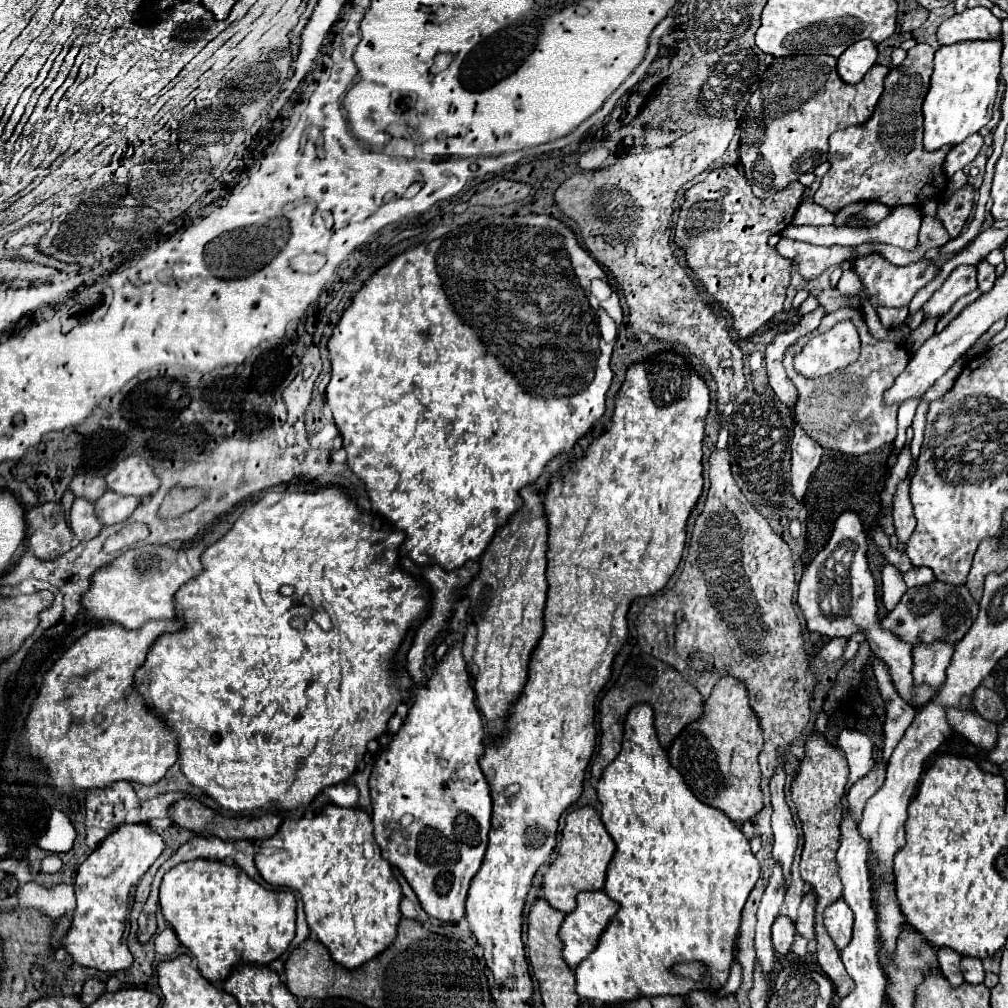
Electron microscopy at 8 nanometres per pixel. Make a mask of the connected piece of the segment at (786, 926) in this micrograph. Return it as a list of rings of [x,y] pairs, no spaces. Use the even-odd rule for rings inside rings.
[[[778,917],[772,925],[772,943],[776,953],[786,955],[790,951],[790,945],[794,943],[794,937],[796,937],[794,923],[788,917]]]

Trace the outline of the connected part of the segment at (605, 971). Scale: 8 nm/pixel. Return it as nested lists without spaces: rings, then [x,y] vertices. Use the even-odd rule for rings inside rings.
[[[636,705],[630,709],[626,725],[624,725],[624,741],[622,741],[622,751],[618,753],[618,757],[606,767],[606,771],[600,777],[598,783],[598,799],[602,803],[602,823],[606,827],[606,831],[612,835],[614,843],[616,843],[616,853],[608,865],[608,875],[606,875],[606,885],[604,885],[604,893],[616,901],[620,905],[620,911],[616,913],[616,917],[610,921],[608,929],[602,933],[598,947],[592,951],[592,955],[588,955],[588,959],[582,963],[582,967],[576,969],[576,991],[580,995],[580,999],[592,1001],[592,1003],[600,1003],[600,1005],[616,1005],[620,1007],[626,1001],[634,1001],[640,997],[658,997],[658,995],[688,995],[690,991],[696,989],[708,989],[708,991],[718,991],[726,985],[728,975],[730,975],[730,967],[734,963],[734,947],[736,947],[736,937],[738,937],[738,929],[740,929],[740,913],[742,907],[750,895],[750,891],[754,889],[758,877],[760,877],[760,865],[758,859],[750,853],[750,841],[742,835],[742,831],[718,809],[712,809],[708,805],[704,805],[702,801],[694,799],[692,791],[686,787],[682,775],[678,775],[678,771],[674,771],[674,767],[670,767],[668,761],[668,753],[660,747],[658,737],[654,735],[654,713],[650,711],[650,705]],[[690,961],[700,961],[706,967],[706,975],[704,981],[698,983],[698,987],[682,987],[682,977],[674,977],[672,967],[676,963],[690,963]]]

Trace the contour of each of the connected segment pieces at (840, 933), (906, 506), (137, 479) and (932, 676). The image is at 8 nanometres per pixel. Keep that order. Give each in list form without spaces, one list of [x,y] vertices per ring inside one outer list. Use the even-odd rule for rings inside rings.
[[[838,899],[830,907],[826,907],[824,927],[838,949],[844,949],[850,943],[852,925],[854,925],[854,913],[850,911],[850,907],[846,907],[844,899]]]
[[[902,479],[896,487],[894,493],[894,527],[896,527],[896,535],[900,543],[906,543],[906,539],[912,535],[914,525],[916,525],[916,517],[914,517],[914,507],[910,501],[910,479]]]
[[[130,455],[122,459],[108,475],[106,475],[108,489],[120,495],[134,495],[134,497],[148,497],[158,491],[160,479],[156,477],[152,465],[138,455]]]
[[[916,643],[912,647],[912,675],[914,681],[930,683],[930,687],[940,687],[946,681],[946,669],[952,659],[952,645],[948,643]]]

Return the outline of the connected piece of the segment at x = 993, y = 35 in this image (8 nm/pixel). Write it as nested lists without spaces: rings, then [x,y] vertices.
[[[986,7],[964,9],[962,13],[954,13],[944,19],[936,31],[936,39],[940,45],[952,45],[956,41],[970,39],[1000,39],[1000,19],[992,15]]]

